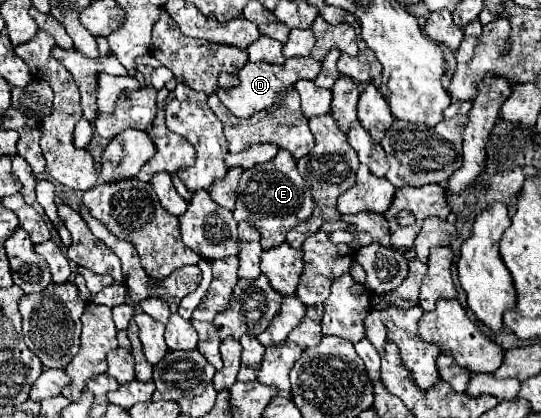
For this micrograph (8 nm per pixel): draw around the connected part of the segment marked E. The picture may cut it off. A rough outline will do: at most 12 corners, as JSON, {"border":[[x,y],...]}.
{"border":[[289,151],[243,171],[235,221],[267,251],[313,211]]}

